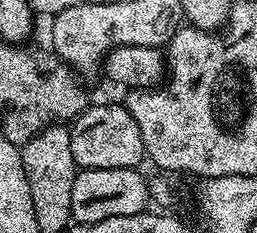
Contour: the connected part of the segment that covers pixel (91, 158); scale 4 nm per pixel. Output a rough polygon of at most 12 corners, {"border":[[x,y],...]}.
{"border":[[89,105],[70,123],[80,169],[139,168],[142,133],[128,108]]}

